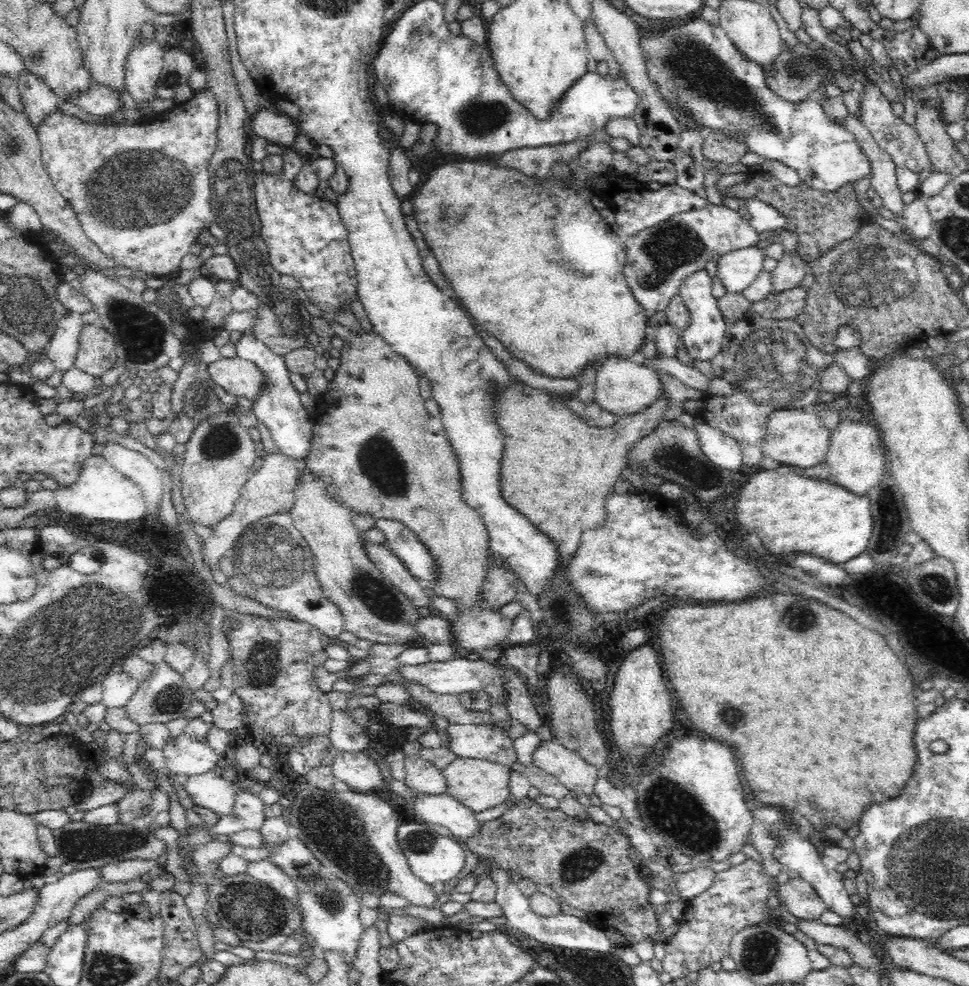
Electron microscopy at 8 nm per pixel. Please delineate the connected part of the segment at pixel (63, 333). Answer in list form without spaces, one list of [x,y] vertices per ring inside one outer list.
[[[79,312],[66,313],[56,324],[56,330],[46,348],[46,354],[54,366],[66,372],[74,368],[74,360],[78,354],[79,336],[84,324]]]

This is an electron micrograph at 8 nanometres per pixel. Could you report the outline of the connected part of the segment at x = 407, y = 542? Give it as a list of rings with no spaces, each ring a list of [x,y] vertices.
[[[379,518],[375,527],[384,532],[387,547],[419,580],[435,581],[437,570],[433,554],[405,524],[397,520]]]

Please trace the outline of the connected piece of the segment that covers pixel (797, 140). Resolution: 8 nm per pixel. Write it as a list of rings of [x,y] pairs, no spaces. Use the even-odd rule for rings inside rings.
[[[697,15],[668,28],[639,29],[640,50],[645,58],[649,80],[657,86],[666,102],[680,106],[680,110],[686,112],[686,116],[692,116],[696,124],[724,135],[744,136],[748,151],[758,154],[765,162],[778,161],[794,169],[802,183],[816,190],[836,192],[848,183],[853,184],[868,176],[872,178],[872,166],[854,134],[833,121],[816,97],[798,103],[780,98],[768,86],[765,69],[746,59],[719,24],[710,25]]]

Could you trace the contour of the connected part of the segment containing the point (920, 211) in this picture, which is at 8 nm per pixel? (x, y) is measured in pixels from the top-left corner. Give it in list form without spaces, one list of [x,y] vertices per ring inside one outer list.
[[[917,195],[916,199],[903,210],[901,224],[907,230],[907,236],[914,242],[931,236],[932,217],[927,208],[927,198]]]

